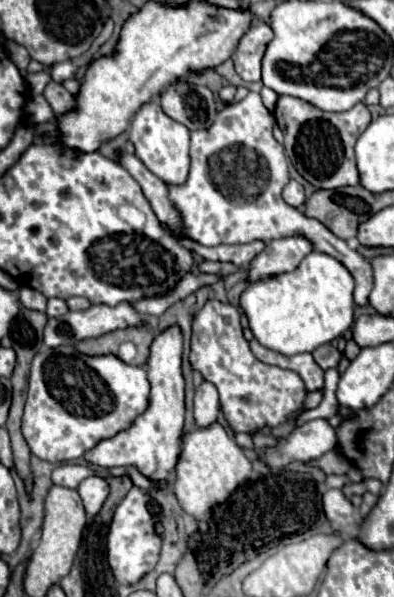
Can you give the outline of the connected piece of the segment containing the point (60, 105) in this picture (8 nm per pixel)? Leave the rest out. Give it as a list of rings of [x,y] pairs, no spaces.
[[[53,79],[47,83],[47,87],[45,87],[45,91],[43,91],[43,97],[47,99],[47,103],[51,105],[51,109],[53,109],[57,115],[73,109],[73,95],[71,95],[61,83],[57,83],[57,81],[53,81]]]

